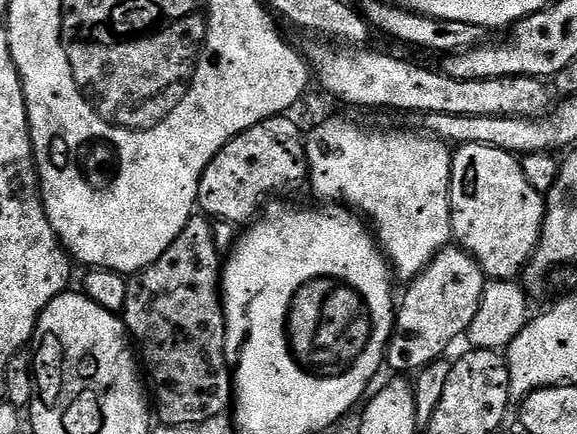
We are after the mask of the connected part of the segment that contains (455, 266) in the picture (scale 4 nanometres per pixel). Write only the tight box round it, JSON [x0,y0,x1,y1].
[386,244,486,372]

